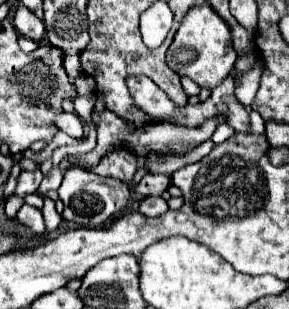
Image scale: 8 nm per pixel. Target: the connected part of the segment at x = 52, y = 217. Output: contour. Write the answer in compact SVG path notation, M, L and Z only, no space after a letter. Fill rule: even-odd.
M45 199L45 205L43 205L41 213L43 213L43 219L45 219L47 233L53 233L53 231L57 231L59 223L61 223L61 215L55 211L55 203L53 203L51 199Z

